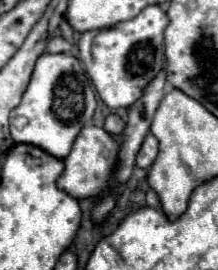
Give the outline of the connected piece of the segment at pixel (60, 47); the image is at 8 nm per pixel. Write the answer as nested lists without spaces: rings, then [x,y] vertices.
[[[50,37],[46,51],[48,53],[70,53],[72,51],[72,43],[68,43],[62,37]]]

